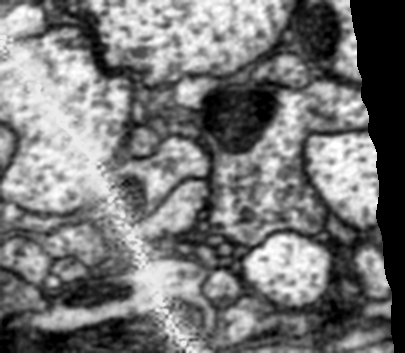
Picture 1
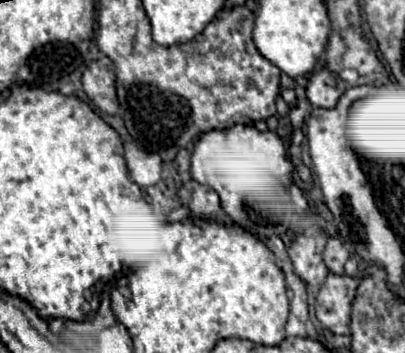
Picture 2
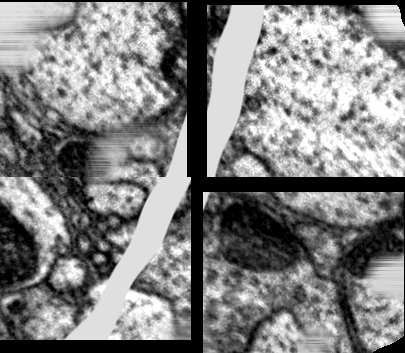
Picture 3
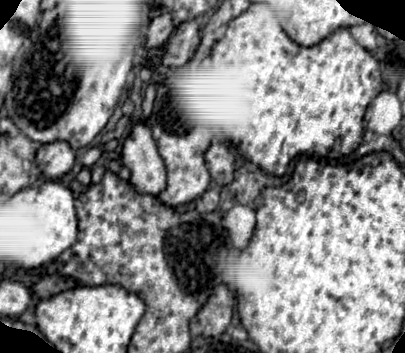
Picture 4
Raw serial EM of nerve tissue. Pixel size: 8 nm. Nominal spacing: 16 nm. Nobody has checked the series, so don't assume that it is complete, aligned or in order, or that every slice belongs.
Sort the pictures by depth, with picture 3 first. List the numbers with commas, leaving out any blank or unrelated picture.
3, 4, 2, 1

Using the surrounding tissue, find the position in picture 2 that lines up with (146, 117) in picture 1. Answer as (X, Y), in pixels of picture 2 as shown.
(179, 205)

